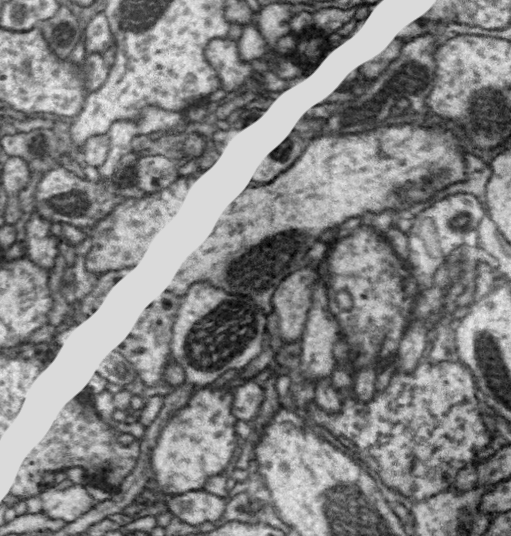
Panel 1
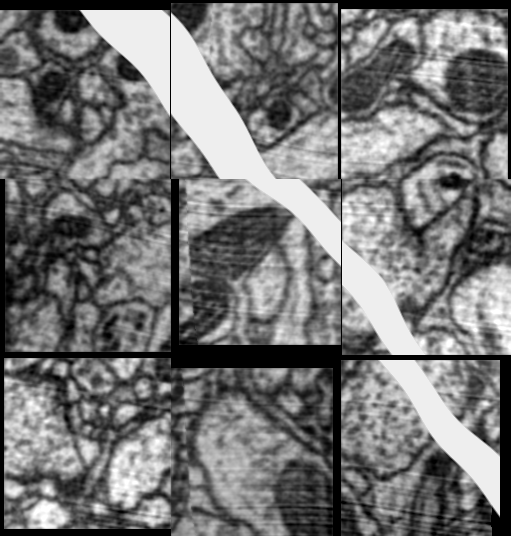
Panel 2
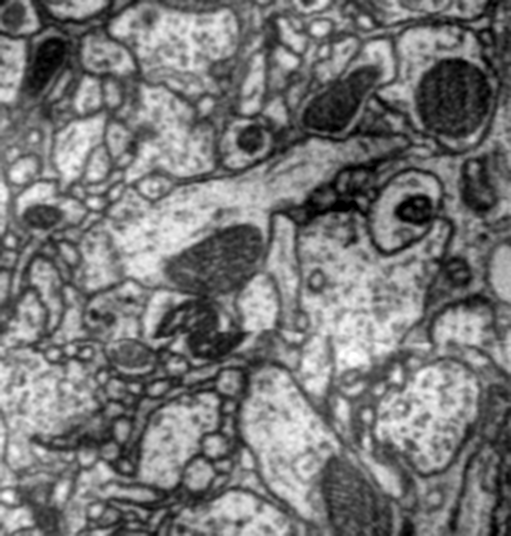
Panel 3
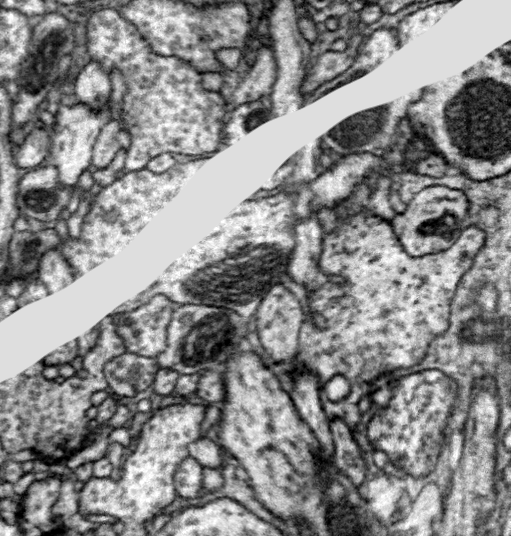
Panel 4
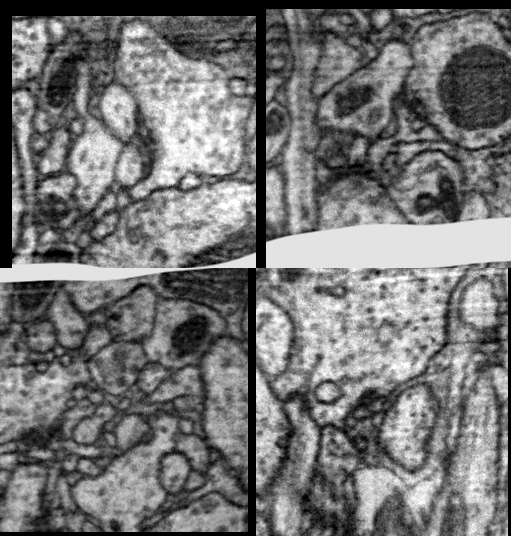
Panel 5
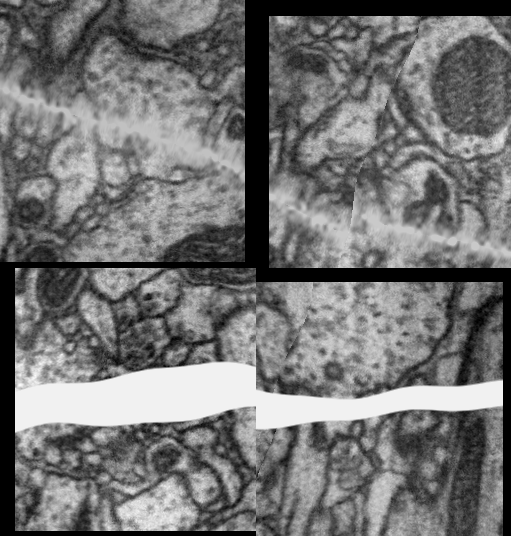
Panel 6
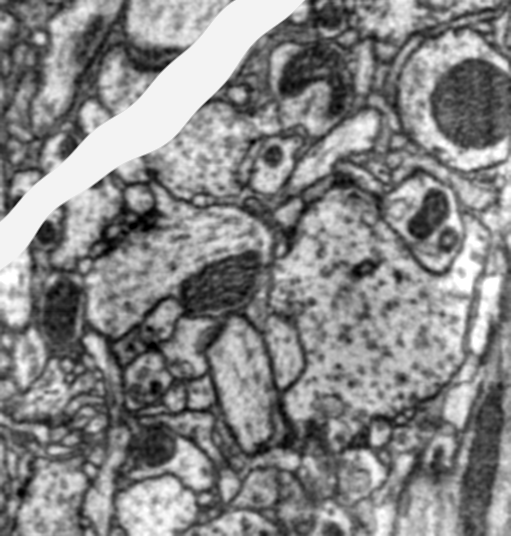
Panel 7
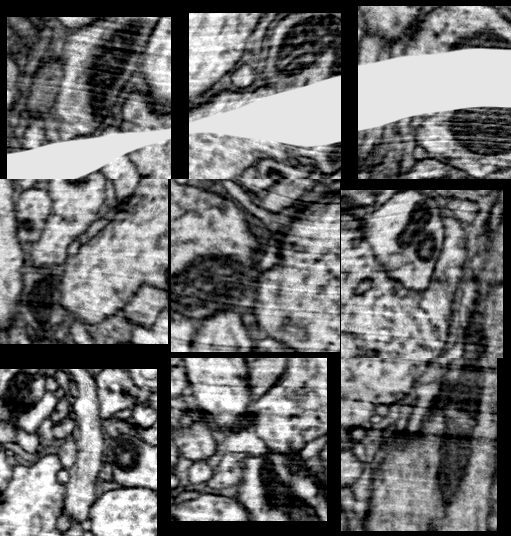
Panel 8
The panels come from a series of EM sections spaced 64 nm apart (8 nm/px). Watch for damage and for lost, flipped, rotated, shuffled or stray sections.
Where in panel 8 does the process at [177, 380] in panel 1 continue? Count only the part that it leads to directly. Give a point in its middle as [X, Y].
[145, 415]

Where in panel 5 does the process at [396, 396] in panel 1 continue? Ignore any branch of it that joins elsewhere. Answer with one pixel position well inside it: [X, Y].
[407, 424]

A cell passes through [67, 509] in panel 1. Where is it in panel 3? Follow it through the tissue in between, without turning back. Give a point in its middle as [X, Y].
[174, 437]

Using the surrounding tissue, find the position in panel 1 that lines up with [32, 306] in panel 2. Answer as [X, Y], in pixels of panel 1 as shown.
[15, 280]

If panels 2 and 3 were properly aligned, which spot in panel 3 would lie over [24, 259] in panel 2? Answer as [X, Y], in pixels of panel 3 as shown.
[4, 248]

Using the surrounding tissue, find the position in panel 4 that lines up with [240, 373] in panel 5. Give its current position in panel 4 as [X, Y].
[253, 373]

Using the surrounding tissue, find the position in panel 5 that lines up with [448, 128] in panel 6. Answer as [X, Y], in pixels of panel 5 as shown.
[452, 124]

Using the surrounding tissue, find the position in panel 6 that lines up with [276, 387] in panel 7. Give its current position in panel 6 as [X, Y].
[261, 384]

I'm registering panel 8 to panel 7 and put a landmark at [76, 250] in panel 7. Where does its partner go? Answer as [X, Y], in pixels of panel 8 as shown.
[62, 238]

